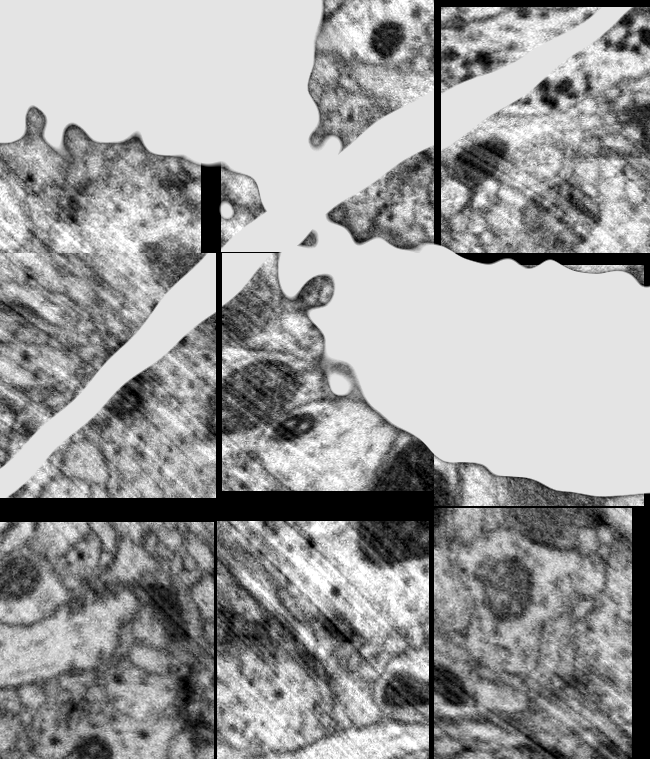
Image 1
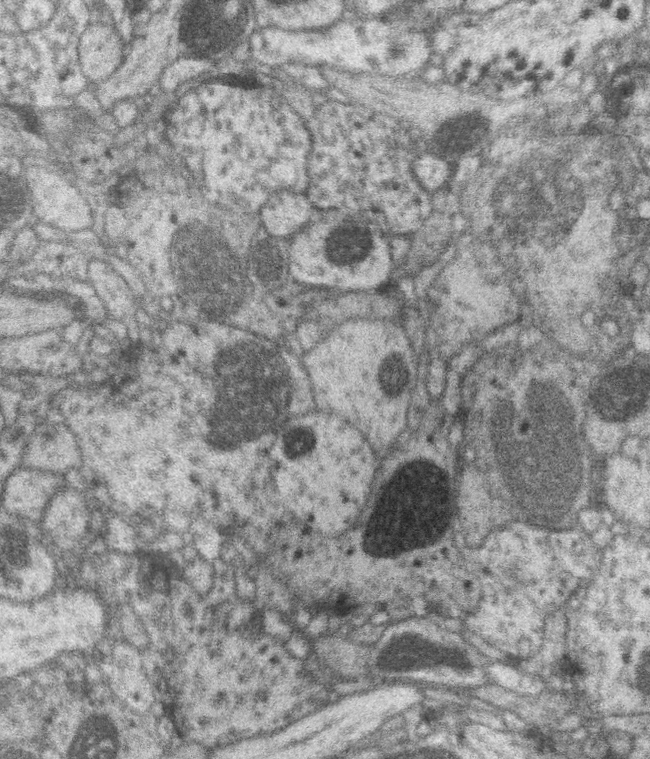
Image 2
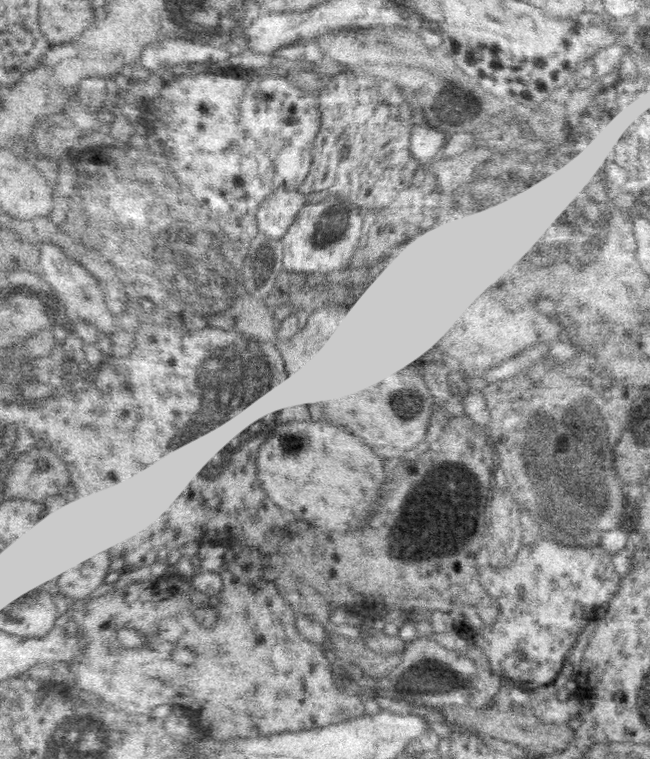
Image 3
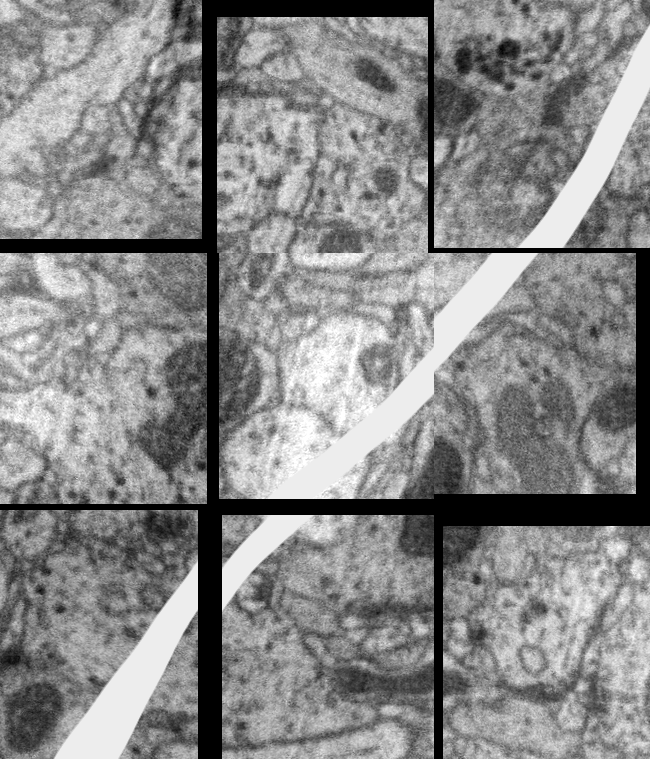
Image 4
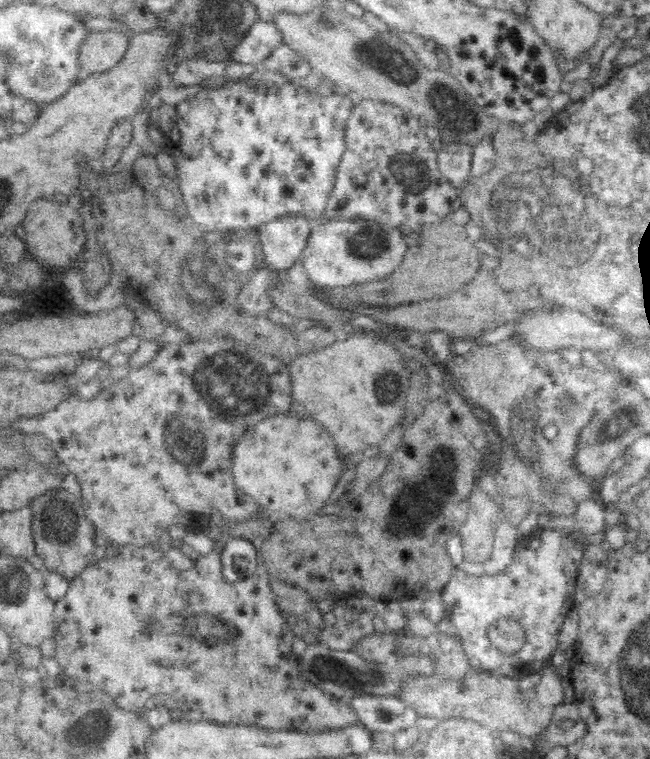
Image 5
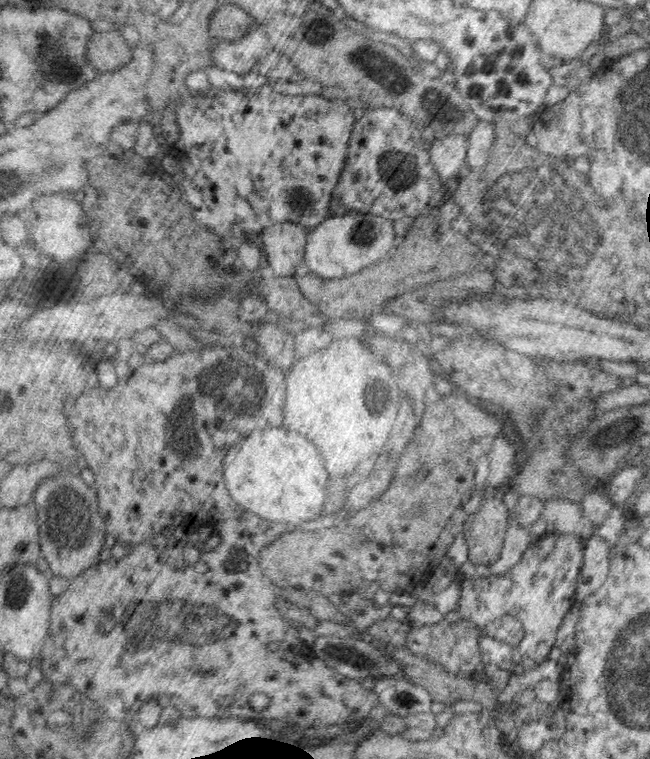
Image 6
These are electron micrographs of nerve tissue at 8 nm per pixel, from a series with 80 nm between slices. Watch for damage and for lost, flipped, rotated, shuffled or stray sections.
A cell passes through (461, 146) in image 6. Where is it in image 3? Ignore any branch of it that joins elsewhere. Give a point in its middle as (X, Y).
(426, 143)

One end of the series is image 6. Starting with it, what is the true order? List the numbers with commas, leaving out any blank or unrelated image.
6, 5, 4, 3, 2, 1

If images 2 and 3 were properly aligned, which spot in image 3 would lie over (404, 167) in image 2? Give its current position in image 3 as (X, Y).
(393, 134)

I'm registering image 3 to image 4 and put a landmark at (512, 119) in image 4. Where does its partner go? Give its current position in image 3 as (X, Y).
(511, 127)

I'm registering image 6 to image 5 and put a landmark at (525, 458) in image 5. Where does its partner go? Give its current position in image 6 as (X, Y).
(537, 456)

